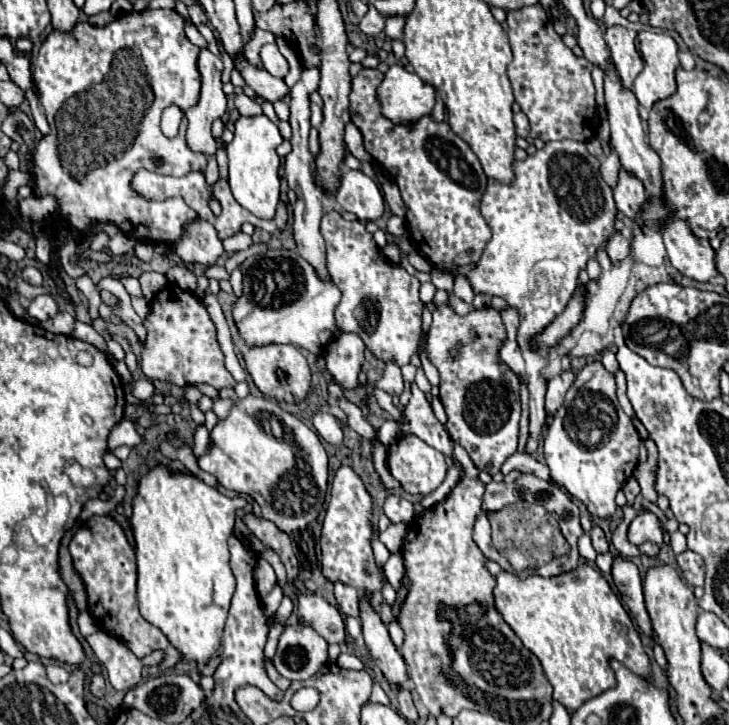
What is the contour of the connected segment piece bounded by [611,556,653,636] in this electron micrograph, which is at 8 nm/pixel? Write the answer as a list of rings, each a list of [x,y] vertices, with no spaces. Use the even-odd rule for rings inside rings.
[[[613,556],[613,568],[611,568],[611,576],[615,586],[621,592],[623,602],[627,604],[629,612],[635,616],[637,624],[641,626],[641,630],[651,636],[651,622],[649,622],[649,614],[645,610],[645,602],[643,602],[643,580],[639,574],[639,568],[623,556]]]

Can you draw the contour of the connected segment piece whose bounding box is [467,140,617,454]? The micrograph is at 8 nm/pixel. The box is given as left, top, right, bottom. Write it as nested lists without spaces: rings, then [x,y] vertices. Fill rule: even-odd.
[[[559,140],[547,142],[543,150],[527,156],[525,162],[515,162],[515,180],[509,186],[489,180],[481,200],[481,216],[493,236],[467,280],[475,294],[501,296],[519,312],[517,344],[525,360],[529,388],[529,438],[525,452],[533,454],[547,418],[547,382],[541,376],[547,350],[533,344],[543,328],[565,310],[579,286],[579,272],[615,234],[617,208],[613,190],[599,172],[599,160],[591,158],[583,142]]]

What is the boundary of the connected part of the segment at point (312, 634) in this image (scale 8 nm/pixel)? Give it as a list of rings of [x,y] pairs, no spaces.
[[[285,626],[273,658],[277,672],[289,680],[307,680],[327,662],[327,642],[309,626]]]

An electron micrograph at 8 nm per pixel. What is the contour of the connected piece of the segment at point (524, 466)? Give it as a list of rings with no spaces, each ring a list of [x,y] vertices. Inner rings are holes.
[[[515,452],[513,456],[507,458],[507,462],[503,464],[501,472],[507,474],[511,470],[519,470],[519,472],[525,472],[525,474],[535,474],[541,480],[549,480],[549,468],[545,464],[537,462],[533,456],[525,454],[525,452]]]

